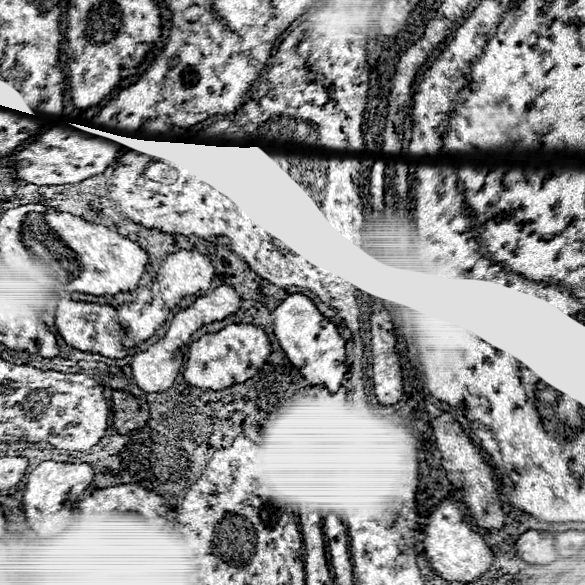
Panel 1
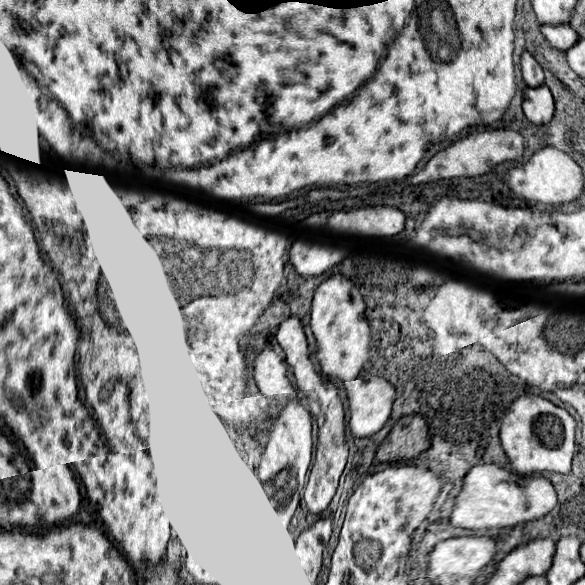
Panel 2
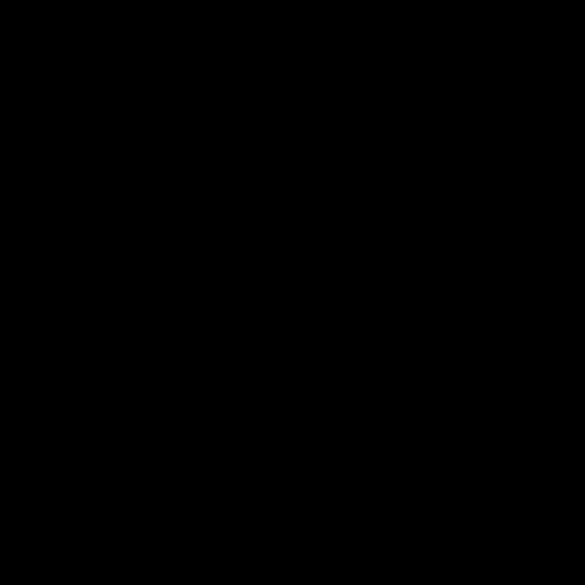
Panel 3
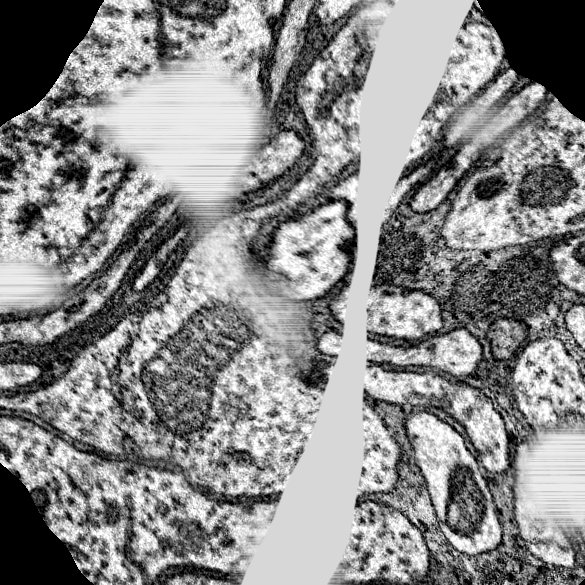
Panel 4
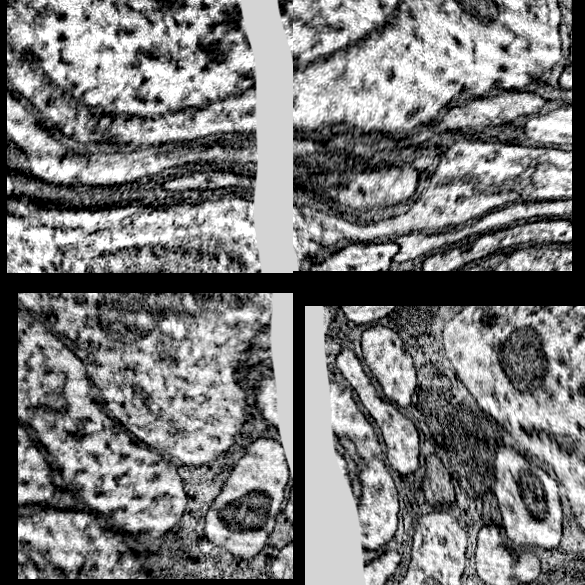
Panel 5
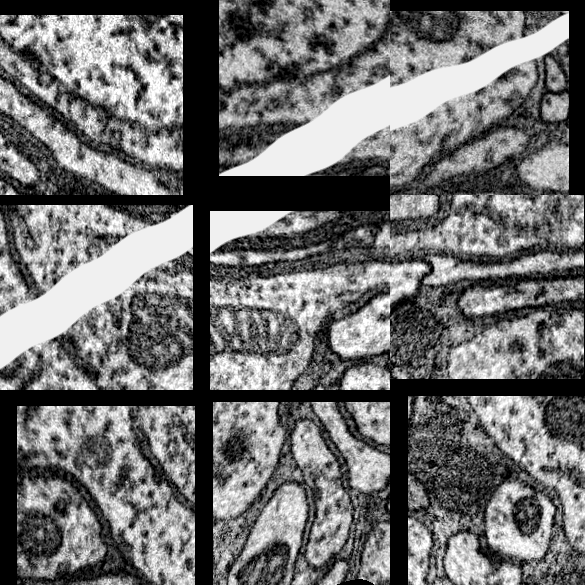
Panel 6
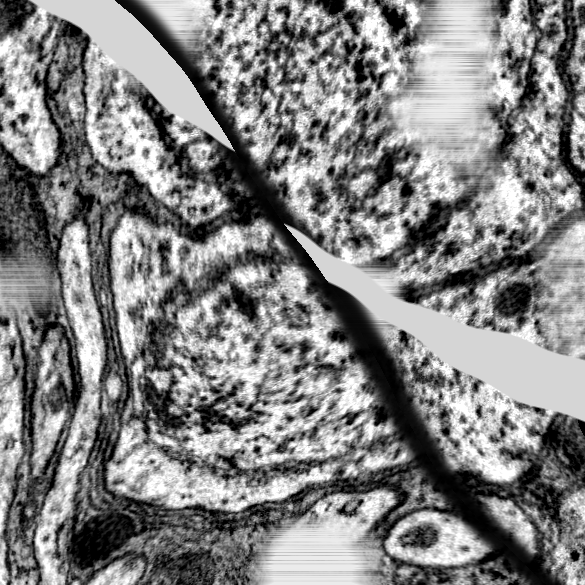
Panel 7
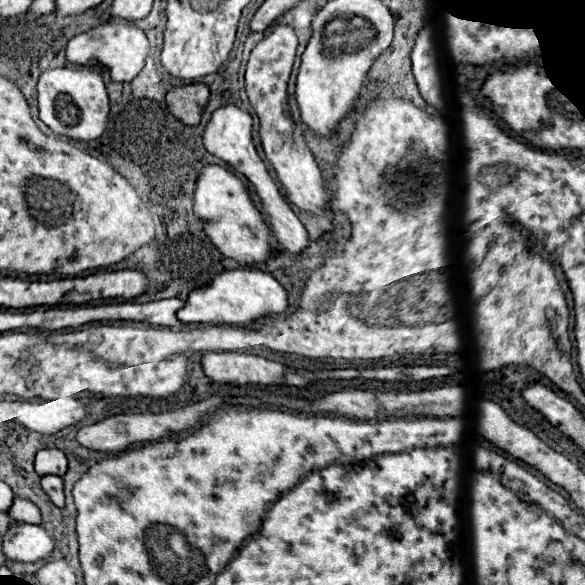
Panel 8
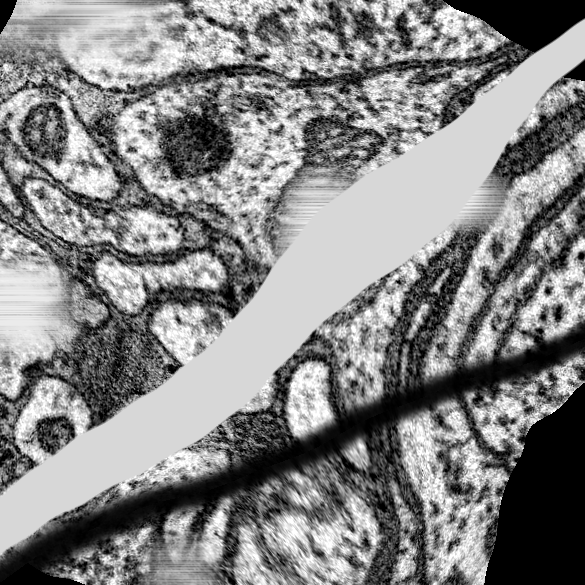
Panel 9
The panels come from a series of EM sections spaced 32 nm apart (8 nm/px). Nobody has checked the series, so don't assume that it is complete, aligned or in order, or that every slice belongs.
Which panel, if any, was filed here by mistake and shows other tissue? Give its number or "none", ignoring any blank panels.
7

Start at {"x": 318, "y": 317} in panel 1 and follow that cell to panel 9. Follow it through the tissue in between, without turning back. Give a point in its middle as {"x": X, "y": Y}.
{"x": 313, "y": 421}

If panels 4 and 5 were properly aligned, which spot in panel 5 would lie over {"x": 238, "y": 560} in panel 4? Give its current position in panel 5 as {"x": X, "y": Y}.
{"x": 72, "y": 458}

